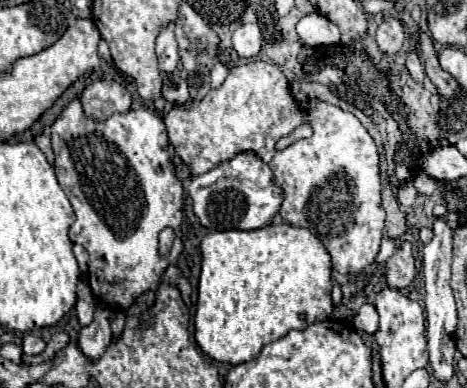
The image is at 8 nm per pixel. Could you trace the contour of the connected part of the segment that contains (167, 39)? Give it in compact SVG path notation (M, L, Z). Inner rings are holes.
M168 24L158 40L156 40L156 54L158 54L158 64L162 72L172 72L178 66L178 46L174 40L174 24Z

